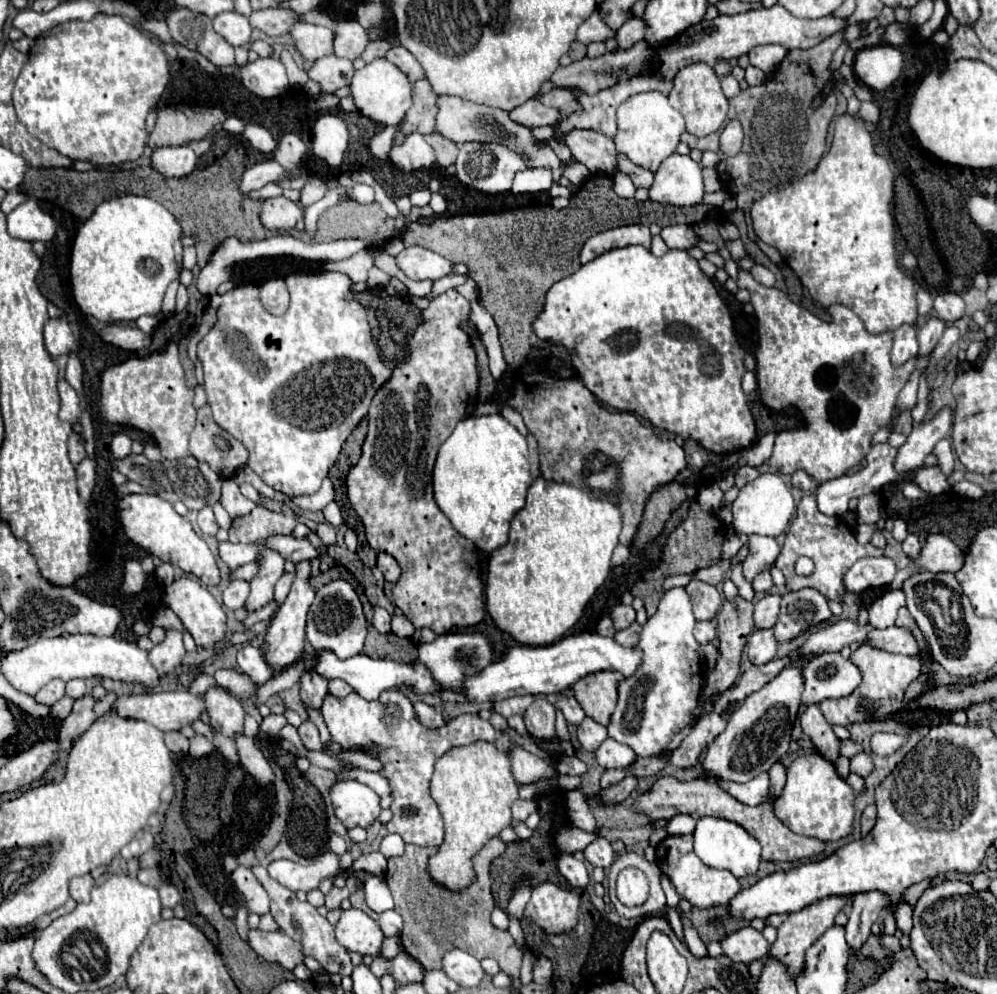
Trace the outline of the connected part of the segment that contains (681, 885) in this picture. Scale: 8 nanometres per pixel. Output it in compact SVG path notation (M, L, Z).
M668 835L658 847L656 847L656 863L662 869L664 875L670 877L672 885L676 887L676 893L686 899L692 907L708 909L714 905L728 905L728 899L740 891L738 879L730 871L720 871L704 865L700 857L692 849L692 835Z

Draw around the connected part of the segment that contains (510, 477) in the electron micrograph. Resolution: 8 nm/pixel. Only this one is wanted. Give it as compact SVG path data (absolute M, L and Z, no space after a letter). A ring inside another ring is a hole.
M500 413L482 415L482 417L466 417L466 419L458 421L456 429L442 443L442 447L438 451L432 485L434 485L434 499L440 507L440 511L450 519L452 527L460 535L470 539L480 551L484 551L488 555L494 553L496 549L500 549L508 543L510 521L524 507L526 491L532 485L526 437L514 425L510 425Z

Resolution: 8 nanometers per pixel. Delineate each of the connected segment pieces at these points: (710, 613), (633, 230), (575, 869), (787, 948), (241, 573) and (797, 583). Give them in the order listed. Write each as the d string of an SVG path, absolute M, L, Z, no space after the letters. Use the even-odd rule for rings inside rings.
M690 581L686 585L686 591L692 599L694 605L694 615L698 621L708 621L714 619L714 615L718 613L718 609L722 607L722 595L720 591L704 581Z
M628 225L628 227L618 227L618 229L610 229L604 233L598 233L594 237L590 237L580 253L580 261L586 265L592 259L618 249L618 247L628 247L628 245L644 245L650 247L650 229L646 225Z
M560 855L558 859L558 871L560 875L572 885L572 887L580 887L584 889L588 885L588 871L586 871L586 863L574 859L572 855Z
M828 897L828 899L822 899L820 903L812 903L808 907L804 907L802 911L796 911L796 913L790 913L788 919L778 927L778 939L774 941L774 945L770 947L770 955L784 961L788 965L788 971L792 975L798 975L800 973L800 967L804 967L804 951L820 937L824 935L824 931L828 927L834 925L834 919L836 915L844 909L844 905L848 903L848 897Z
M254 561L254 563L248 563L248 565L232 571L232 577L234 577L234 579L246 579L246 581L250 581L250 579L258 573L258 569L260 569L260 563Z
M802 497L802 501L798 503L798 515L796 515L796 519L786 535L784 547L776 559L776 567L784 573L788 591L814 587L822 595L826 595L830 601L842 601L846 595L844 575L848 573L848 569L862 557L882 557L882 555L884 555L884 549L874 547L872 543L866 543L866 545L858 543L852 529L844 523L842 517L840 519L828 517L818 511L814 497ZM800 555L808 555L814 561L814 573L810 577L798 577L794 573L794 563Z

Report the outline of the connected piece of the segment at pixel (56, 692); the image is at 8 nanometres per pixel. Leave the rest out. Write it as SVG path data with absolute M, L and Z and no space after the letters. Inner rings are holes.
M52 679L48 685L44 685L34 695L34 699L42 705L54 705L56 701L60 701L64 697L64 689L66 689L66 683L62 679Z

